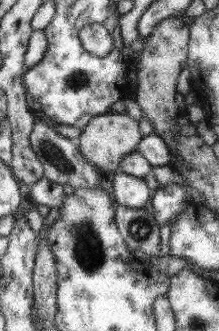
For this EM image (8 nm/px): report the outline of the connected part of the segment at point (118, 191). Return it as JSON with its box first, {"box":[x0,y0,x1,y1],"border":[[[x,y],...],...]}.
{"box":[112,172,153,209],"border":[[[119,172],[116,173],[112,181],[115,199],[120,206],[141,209],[152,198],[153,190],[149,189],[144,179]]]}

